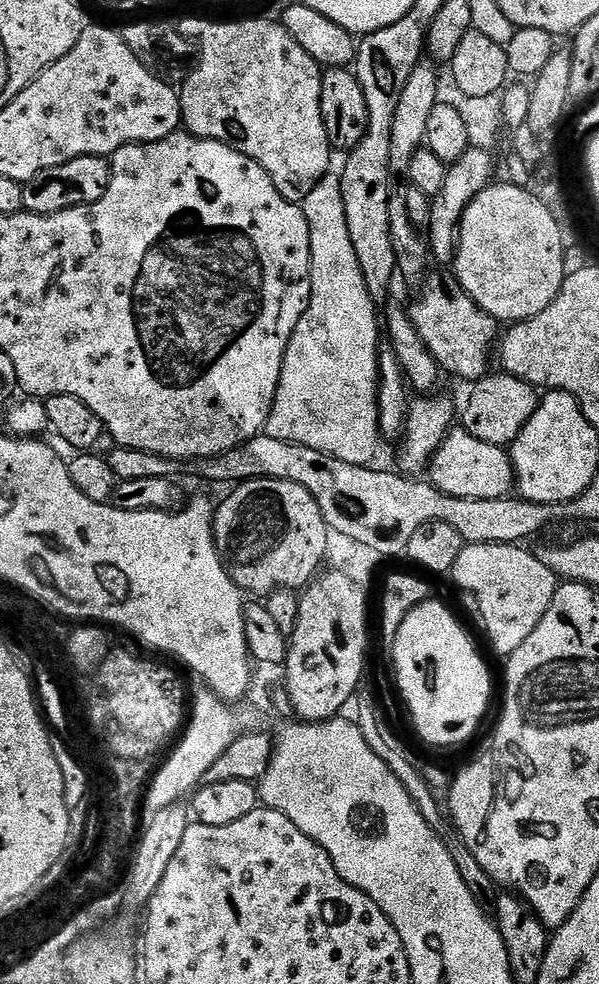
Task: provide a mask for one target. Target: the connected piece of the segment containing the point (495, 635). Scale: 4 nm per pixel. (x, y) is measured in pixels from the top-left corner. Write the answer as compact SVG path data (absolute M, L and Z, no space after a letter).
M465 544L458 554L450 573L450 579L464 592L469 592L480 607L480 616L484 619L484 628L488 631L488 640L501 658L507 658L534 634L534 626L542 622L542 614L550 610L550 602L558 587L558 578L540 561L535 551L527 552L527 547L514 544Z

